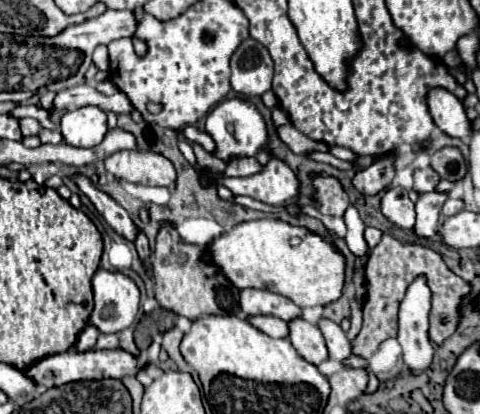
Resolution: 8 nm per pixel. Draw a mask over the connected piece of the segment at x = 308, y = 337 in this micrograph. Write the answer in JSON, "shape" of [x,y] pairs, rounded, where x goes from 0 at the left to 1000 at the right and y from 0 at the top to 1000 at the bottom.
{"shape":[[[613,766],[600,775],[600,819],[613,833],[613,843],[646,877],[663,882],[683,862],[683,843],[675,833],[675,814],[667,795],[650,780],[642,780],[629,766]]]}

